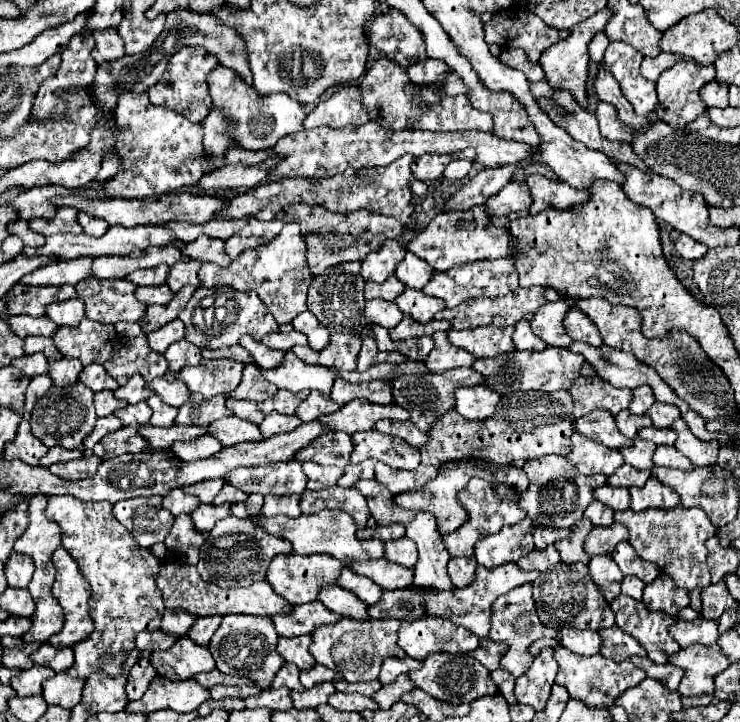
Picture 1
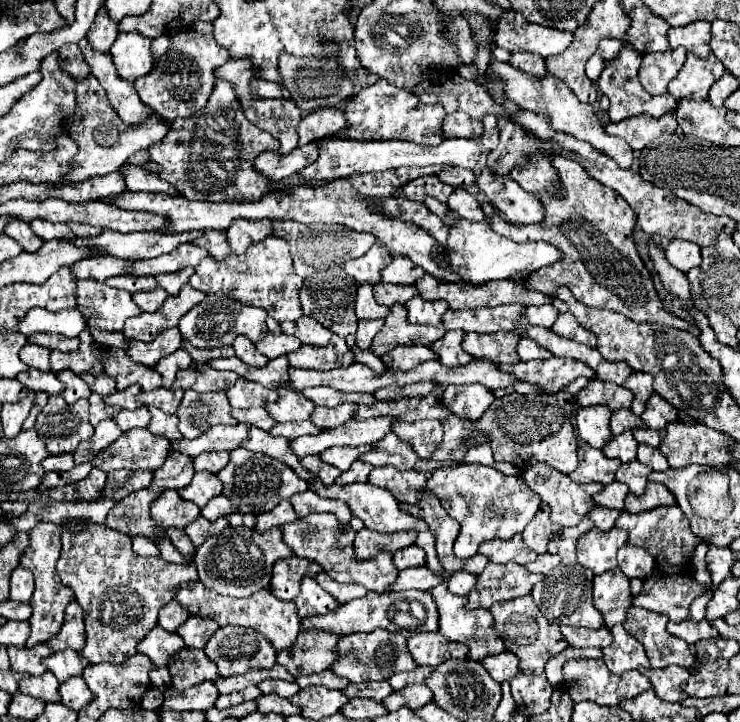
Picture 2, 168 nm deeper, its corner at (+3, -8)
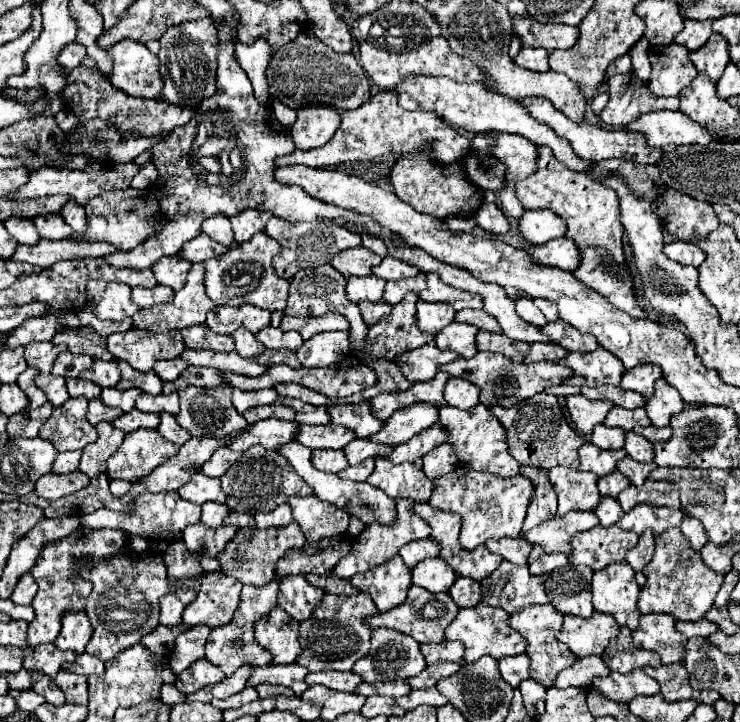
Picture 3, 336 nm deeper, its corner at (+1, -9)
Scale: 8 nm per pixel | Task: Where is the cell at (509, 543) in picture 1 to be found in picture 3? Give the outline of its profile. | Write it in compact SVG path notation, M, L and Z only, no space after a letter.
M500 538L500 540L488 540L486 548L494 554L500 554L504 560L516 564L516 566L526 566L526 558L532 550L532 544L522 540L522 538Z

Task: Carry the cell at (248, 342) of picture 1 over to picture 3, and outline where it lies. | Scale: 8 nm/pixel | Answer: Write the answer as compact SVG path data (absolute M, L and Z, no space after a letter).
M238 328L234 334L234 340L236 340L236 352L242 356L242 358L254 358L258 356L260 352L264 352L264 346L254 338L254 334L246 328Z

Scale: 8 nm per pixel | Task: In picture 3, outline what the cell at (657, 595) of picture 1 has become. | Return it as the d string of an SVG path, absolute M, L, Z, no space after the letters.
M668 528L656 536L656 552L652 562L644 568L646 584L642 586L638 608L642 614L664 612L672 614L676 620L696 622L712 608L714 598L722 586L724 574L714 572L702 564L700 554L692 548L690 540L680 532L680 528Z

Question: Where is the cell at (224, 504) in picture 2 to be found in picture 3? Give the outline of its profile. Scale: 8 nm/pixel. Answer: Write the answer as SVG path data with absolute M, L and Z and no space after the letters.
M202 504L202 524L210 528L218 528L222 526L228 512L230 510L224 504Z

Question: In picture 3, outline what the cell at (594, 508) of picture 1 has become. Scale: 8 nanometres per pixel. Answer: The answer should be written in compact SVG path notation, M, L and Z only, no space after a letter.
M606 496L606 498L602 498L600 504L594 508L594 514L600 518L600 524L602 524L602 526L612 526L612 524L616 524L616 522L624 516L624 510L622 510L622 506L618 504L616 498Z

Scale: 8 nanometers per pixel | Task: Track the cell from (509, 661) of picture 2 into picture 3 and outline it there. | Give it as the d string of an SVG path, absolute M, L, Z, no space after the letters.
M526 654L522 656L508 656L506 660L498 660L502 678L512 686L518 688L522 680L530 678L530 658Z

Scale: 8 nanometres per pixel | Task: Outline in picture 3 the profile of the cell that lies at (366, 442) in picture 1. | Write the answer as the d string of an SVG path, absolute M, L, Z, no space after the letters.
M434 424L426 430L422 430L420 434L416 434L414 438L410 438L408 442L394 446L394 452L388 456L388 460L394 464L414 462L414 460L426 456L428 452L432 452L438 444L446 444L448 440L450 440L448 430L442 424Z

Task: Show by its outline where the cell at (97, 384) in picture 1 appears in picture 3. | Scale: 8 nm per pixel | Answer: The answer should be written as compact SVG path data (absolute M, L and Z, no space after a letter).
M94 360L92 368L84 370L80 374L82 380L90 380L94 384L100 384L100 388L112 388L118 384L120 380L120 370L118 370L118 364L116 360L110 360L110 362L102 362L102 360Z

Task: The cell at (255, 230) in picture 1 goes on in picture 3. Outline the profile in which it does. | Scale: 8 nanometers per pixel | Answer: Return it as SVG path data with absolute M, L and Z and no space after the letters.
M246 208L242 212L238 212L232 220L232 228L234 228L234 240L238 244L250 240L256 232L262 232L266 222L270 220L270 212L256 212L254 208Z

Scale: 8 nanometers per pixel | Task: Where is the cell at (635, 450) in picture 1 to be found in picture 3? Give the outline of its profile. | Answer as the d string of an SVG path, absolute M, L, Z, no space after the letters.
M598 424L598 426L592 430L590 440L592 440L598 448L618 450L618 448L622 448L622 434L624 434L622 428L610 428L610 426Z

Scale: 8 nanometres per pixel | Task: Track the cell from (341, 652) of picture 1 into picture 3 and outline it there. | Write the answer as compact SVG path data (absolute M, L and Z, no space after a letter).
M376 628L372 632L372 648L370 648L368 656L358 660L358 664L354 664L352 670L358 672L364 682L390 682L390 680L398 680L398 678L416 676L424 668L426 668L426 660L420 652L420 644L412 636L406 636L406 634L402 634L398 630L390 630L390 628Z

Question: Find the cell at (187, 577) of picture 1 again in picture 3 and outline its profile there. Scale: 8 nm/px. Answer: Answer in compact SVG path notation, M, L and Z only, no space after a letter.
M274 608L270 616L264 616L256 624L258 644L272 654L272 664L294 664L300 656L298 622L282 608Z

